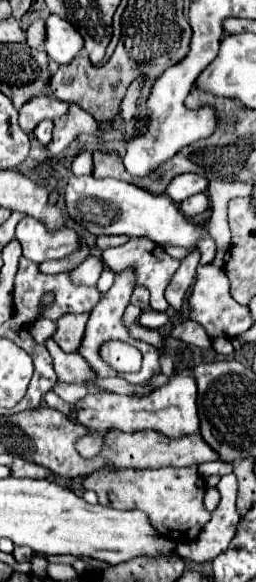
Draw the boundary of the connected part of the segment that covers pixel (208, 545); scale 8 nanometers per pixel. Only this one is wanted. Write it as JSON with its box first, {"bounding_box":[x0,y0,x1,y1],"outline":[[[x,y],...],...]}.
{"bounding_box":[176,474,240,562],"outline":[[[234,474],[222,476],[220,504],[211,513],[210,522],[202,528],[200,536],[192,544],[186,542],[176,546],[176,552],[182,558],[190,558],[194,562],[210,562],[222,552],[226,552],[230,540],[236,534],[236,524],[240,520],[240,514],[236,512],[236,494],[238,494],[236,476]]]}

